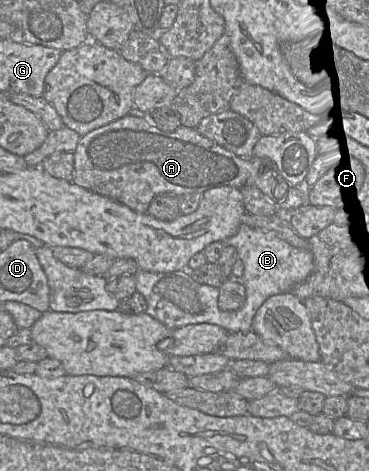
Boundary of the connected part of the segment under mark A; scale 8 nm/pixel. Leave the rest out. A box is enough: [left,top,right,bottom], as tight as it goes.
[73,113,306,213]

